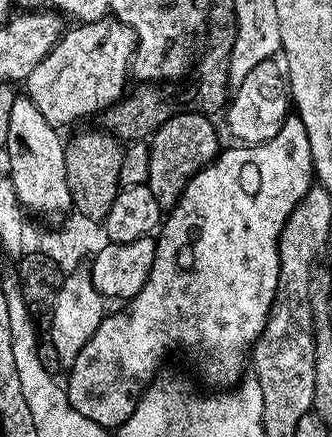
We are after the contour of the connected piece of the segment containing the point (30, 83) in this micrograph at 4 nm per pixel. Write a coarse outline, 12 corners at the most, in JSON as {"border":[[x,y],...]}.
{"border":[[79,22],[28,73],[62,129],[127,94],[134,31]]}

